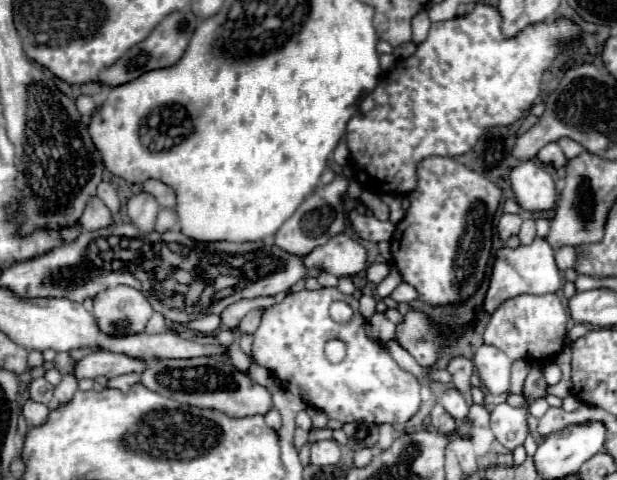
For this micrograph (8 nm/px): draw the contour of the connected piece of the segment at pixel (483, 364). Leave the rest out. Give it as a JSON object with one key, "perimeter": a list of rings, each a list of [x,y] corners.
{"perimeter":[[[481,345],[473,357],[477,373],[493,395],[509,393],[509,379],[511,379],[511,359],[491,345]]]}

